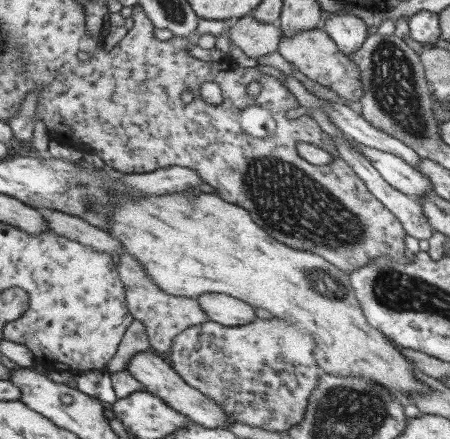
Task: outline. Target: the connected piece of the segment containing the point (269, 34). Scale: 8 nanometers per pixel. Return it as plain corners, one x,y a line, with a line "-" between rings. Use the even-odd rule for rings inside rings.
242,16
228,29
228,38
245,56
259,59
277,52
281,30
276,23
258,22
252,16

